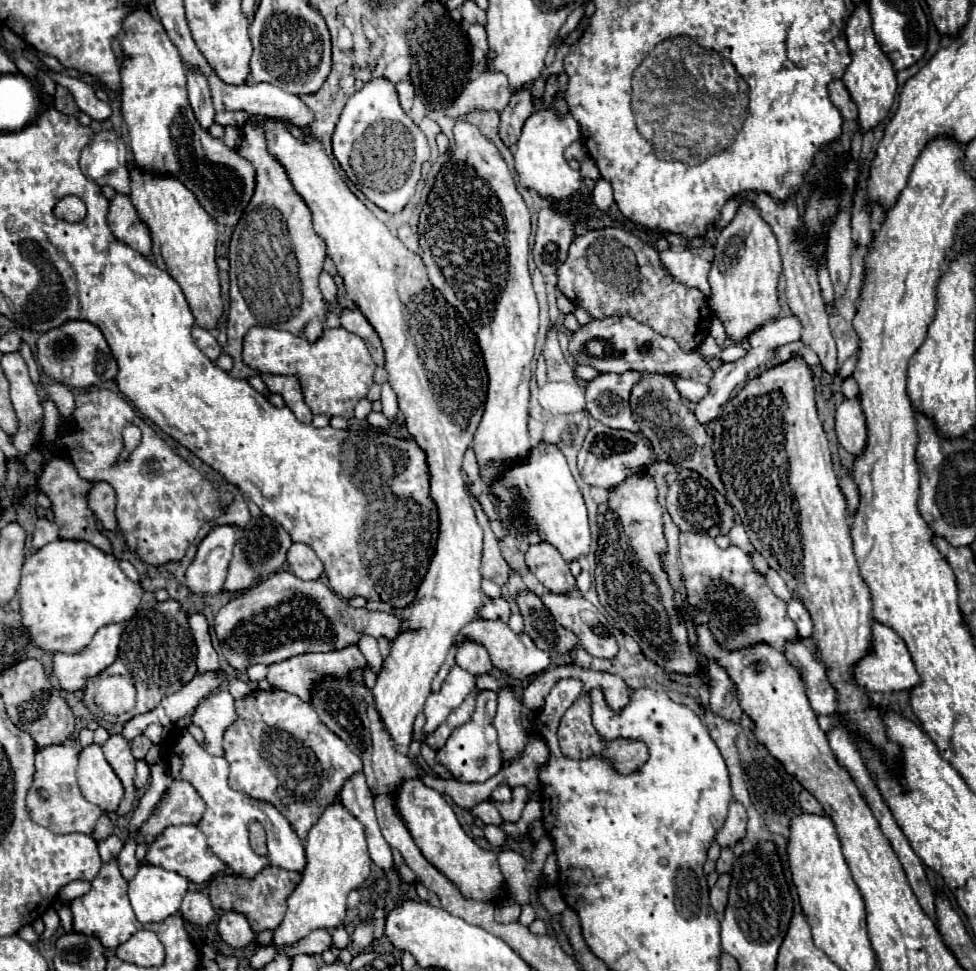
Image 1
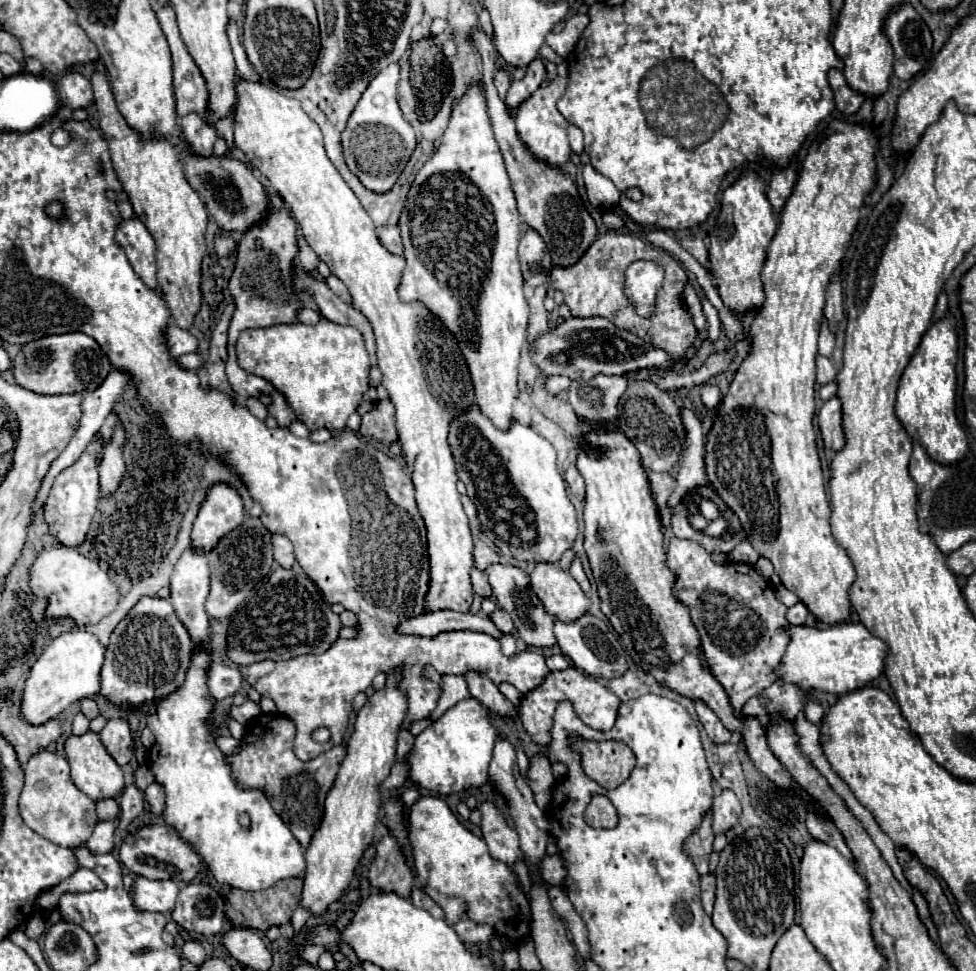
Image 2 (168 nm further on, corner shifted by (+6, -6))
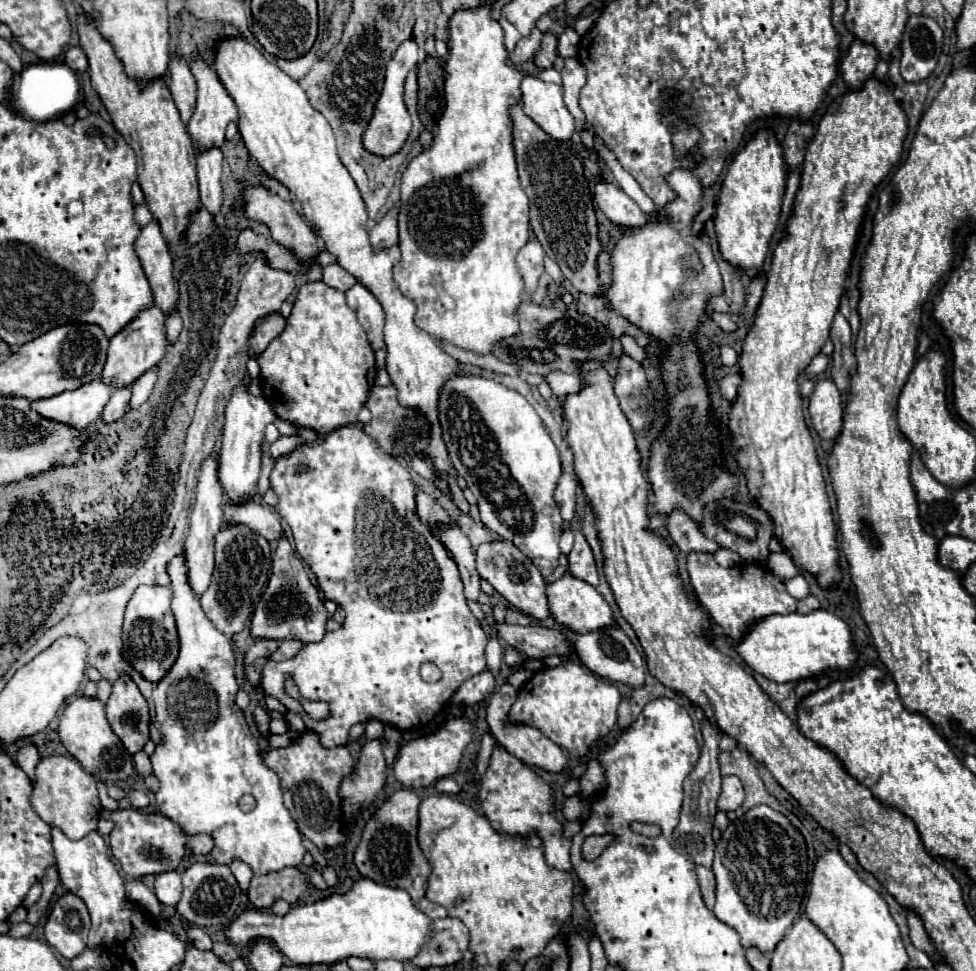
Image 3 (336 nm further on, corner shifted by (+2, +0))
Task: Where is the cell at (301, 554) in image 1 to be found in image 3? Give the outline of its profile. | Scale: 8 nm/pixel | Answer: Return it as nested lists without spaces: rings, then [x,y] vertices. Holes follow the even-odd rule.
[[[254,500],[242,502],[240,506],[224,504],[224,518],[228,524],[246,524],[266,540],[280,540],[284,536],[280,518],[272,512],[272,508]]]

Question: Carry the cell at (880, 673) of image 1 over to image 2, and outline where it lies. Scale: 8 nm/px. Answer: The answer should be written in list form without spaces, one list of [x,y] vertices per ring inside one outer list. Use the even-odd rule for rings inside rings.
[[[840,622],[832,626],[794,626],[788,624],[786,634],[790,638],[788,648],[782,656],[782,662],[776,668],[776,676],[780,682],[794,684],[798,688],[812,688],[834,694],[848,694],[880,676],[884,670],[886,644],[872,636],[860,622]]]

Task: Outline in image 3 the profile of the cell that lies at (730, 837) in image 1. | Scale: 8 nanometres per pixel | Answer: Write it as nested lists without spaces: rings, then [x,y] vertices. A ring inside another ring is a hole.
[[[724,776],[722,778],[722,794],[718,798],[718,810],[738,810],[744,802],[744,788],[742,782],[736,776]]]

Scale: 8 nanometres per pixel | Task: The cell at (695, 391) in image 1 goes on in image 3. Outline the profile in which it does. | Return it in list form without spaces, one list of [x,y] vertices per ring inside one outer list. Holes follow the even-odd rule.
[[[728,374],[720,380],[718,388],[720,388],[720,394],[724,400],[734,400],[736,394],[738,394],[738,384],[740,384],[740,376],[738,374]]]

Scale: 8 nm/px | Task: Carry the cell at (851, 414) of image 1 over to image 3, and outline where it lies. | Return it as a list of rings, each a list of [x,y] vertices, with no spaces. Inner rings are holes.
[[[818,380],[808,412],[822,440],[836,440],[842,428],[842,394],[832,380]]]

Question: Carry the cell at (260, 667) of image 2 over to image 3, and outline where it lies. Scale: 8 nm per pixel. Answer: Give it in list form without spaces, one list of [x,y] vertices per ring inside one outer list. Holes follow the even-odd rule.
[[[288,640],[288,642],[282,642],[282,644],[278,646],[278,650],[270,654],[270,660],[274,660],[274,662],[282,662],[282,660],[288,660],[288,658],[296,656],[300,648],[302,648],[302,642],[296,642],[296,640]]]

